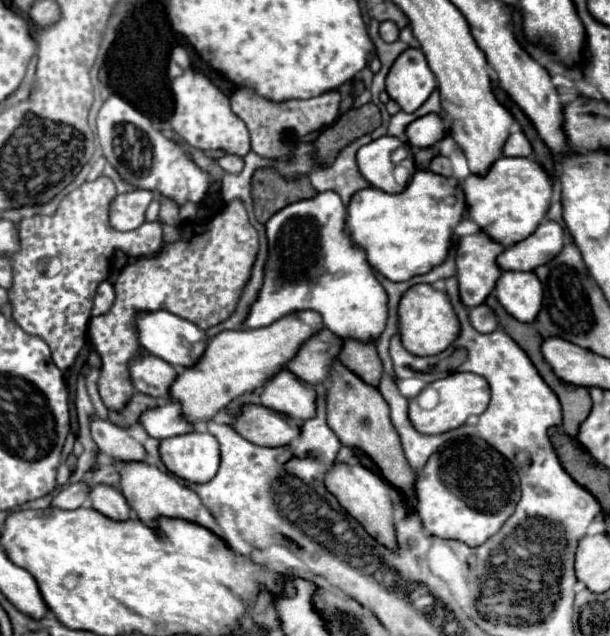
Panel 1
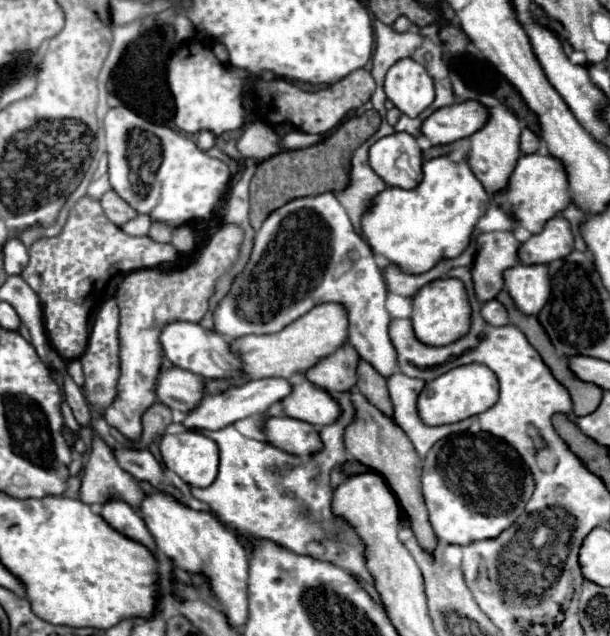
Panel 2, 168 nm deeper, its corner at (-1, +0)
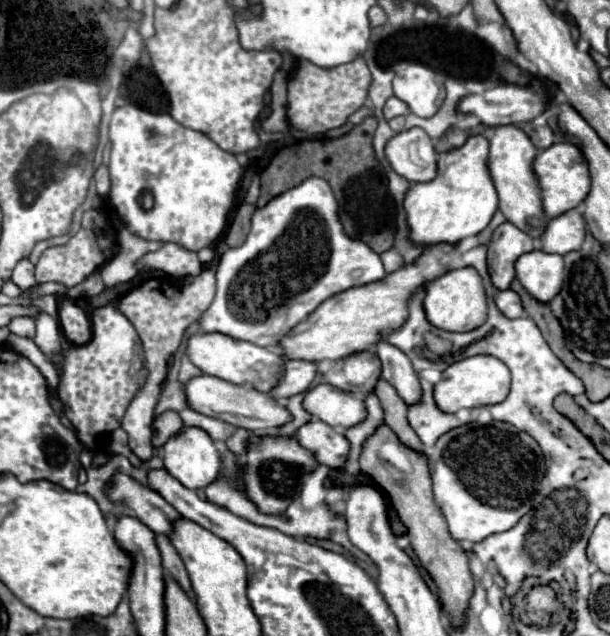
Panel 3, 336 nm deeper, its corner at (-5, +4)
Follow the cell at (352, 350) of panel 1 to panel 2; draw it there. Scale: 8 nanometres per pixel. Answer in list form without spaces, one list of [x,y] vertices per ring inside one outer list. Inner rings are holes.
[[[360,361],[358,365],[358,393],[362,393],[374,407],[378,407],[386,417],[392,419],[392,403],[390,393],[386,387],[386,379],[374,371],[372,365],[366,361]]]

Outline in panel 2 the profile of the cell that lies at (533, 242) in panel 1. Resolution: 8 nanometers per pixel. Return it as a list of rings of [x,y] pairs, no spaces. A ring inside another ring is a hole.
[[[558,215],[546,223],[542,233],[532,235],[526,243],[522,243],[518,255],[522,263],[534,265],[562,259],[572,249],[574,249],[574,235],[570,223],[562,215]]]

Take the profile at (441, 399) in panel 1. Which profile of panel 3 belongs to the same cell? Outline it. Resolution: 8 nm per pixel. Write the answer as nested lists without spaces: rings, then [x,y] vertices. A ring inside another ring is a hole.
[[[474,355],[470,359],[462,359],[452,363],[444,373],[442,379],[434,385],[434,401],[440,411],[456,413],[458,409],[472,409],[494,405],[506,399],[510,391],[510,371],[508,367],[490,355]]]

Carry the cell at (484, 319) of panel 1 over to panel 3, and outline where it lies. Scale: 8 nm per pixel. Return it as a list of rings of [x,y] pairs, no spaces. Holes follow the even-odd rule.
[[[510,289],[500,291],[494,301],[496,301],[498,311],[500,311],[504,317],[508,317],[508,319],[514,319],[514,317],[522,317],[522,315],[524,315],[520,297],[518,297],[514,291],[510,291]]]

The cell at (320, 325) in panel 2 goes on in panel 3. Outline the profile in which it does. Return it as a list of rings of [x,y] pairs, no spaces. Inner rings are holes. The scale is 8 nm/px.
[[[446,243],[438,247],[428,247],[420,255],[418,263],[412,263],[410,267],[404,265],[402,269],[386,275],[386,279],[382,281],[332,295],[278,341],[282,357],[320,363],[342,359],[346,355],[352,355],[354,351],[372,349],[380,335],[392,331],[394,327],[398,327],[398,323],[402,323],[402,319],[406,319],[406,303],[410,299],[410,291],[444,273],[444,267],[438,263],[438,259],[452,249],[454,247],[446,247]]]

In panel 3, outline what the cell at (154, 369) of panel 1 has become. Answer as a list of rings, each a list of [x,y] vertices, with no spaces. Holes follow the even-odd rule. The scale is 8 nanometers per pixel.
[[[212,375],[192,377],[190,381],[184,383],[184,393],[186,393],[186,401],[188,401],[190,409],[194,409],[202,415],[208,415],[208,417],[222,419],[236,427],[258,431],[258,433],[272,431],[292,419],[290,413],[286,411],[286,407],[280,403],[274,403],[274,399],[270,399],[266,393],[260,393],[256,389],[246,389],[240,385],[232,385],[232,383],[212,377]]]

